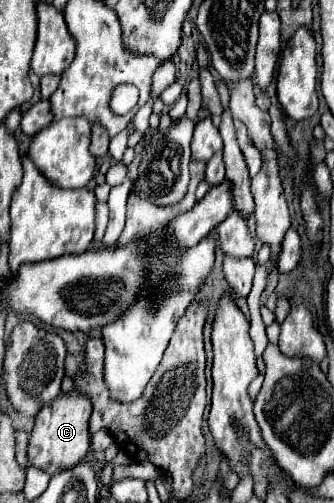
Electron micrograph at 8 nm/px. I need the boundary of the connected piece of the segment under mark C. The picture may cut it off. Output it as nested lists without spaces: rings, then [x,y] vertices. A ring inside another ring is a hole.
[[[69,393],[69,395],[59,395],[55,401],[45,405],[37,417],[35,417],[35,427],[29,437],[29,447],[27,447],[27,457],[31,467],[39,467],[47,471],[49,475],[71,469],[79,461],[85,459],[89,451],[89,415],[91,415],[91,401],[89,397]]]

